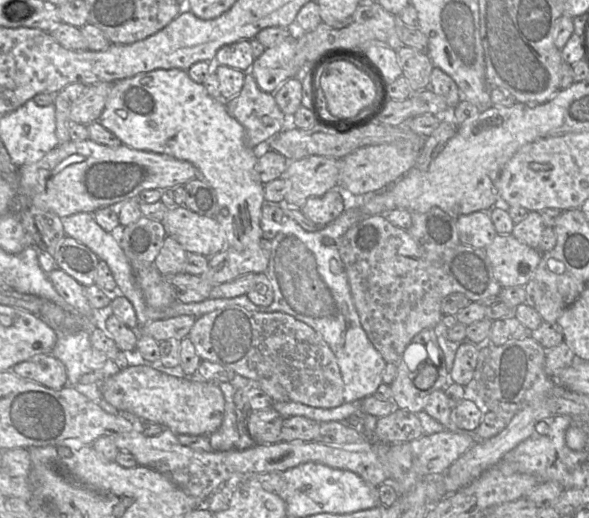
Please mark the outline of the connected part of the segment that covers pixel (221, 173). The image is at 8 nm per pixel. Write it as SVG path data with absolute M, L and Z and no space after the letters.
M158 69L147 73L140 73L132 78L123 79L114 84L106 105L98 120L106 129L117 136L123 145L129 146L136 150L149 151L159 154L170 155L176 159L184 160L192 163L198 170L198 177L205 180L215 191L217 197L217 204L219 212L215 216L215 219L220 224L222 229L226 233L227 245L236 249L237 251L243 251L250 246L255 246L262 238L262 230L260 227L262 207L266 203L264 198L264 185L256 170L255 165L259 157L259 151L261 149L250 148L246 142L246 133L244 127L233 117L231 117L225 106L225 102L222 99L212 98L205 87L201 84L194 82L188 75L187 71L180 69L163 70Z

